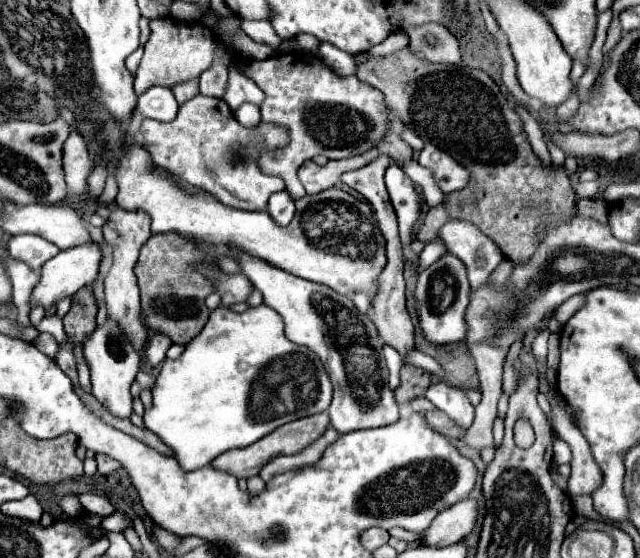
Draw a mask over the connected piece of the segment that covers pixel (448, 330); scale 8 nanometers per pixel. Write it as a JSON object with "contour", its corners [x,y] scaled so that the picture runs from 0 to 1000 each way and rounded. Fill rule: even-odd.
{"contour":[[[698,453],[695,461],[689,461],[673,478],[667,478],[664,486],[655,489],[648,536],[655,539],[652,561],[655,561],[655,575],[658,575],[667,611],[686,615],[686,618],[723,611],[723,604],[730,597],[730,579],[723,575],[723,561],[730,554],[733,525],[736,525],[736,514],[730,504],[730,482],[727,482],[723,468],[717,468],[717,461],[711,461],[705,453]],[[695,514],[698,514],[698,532],[695,532]]]}

